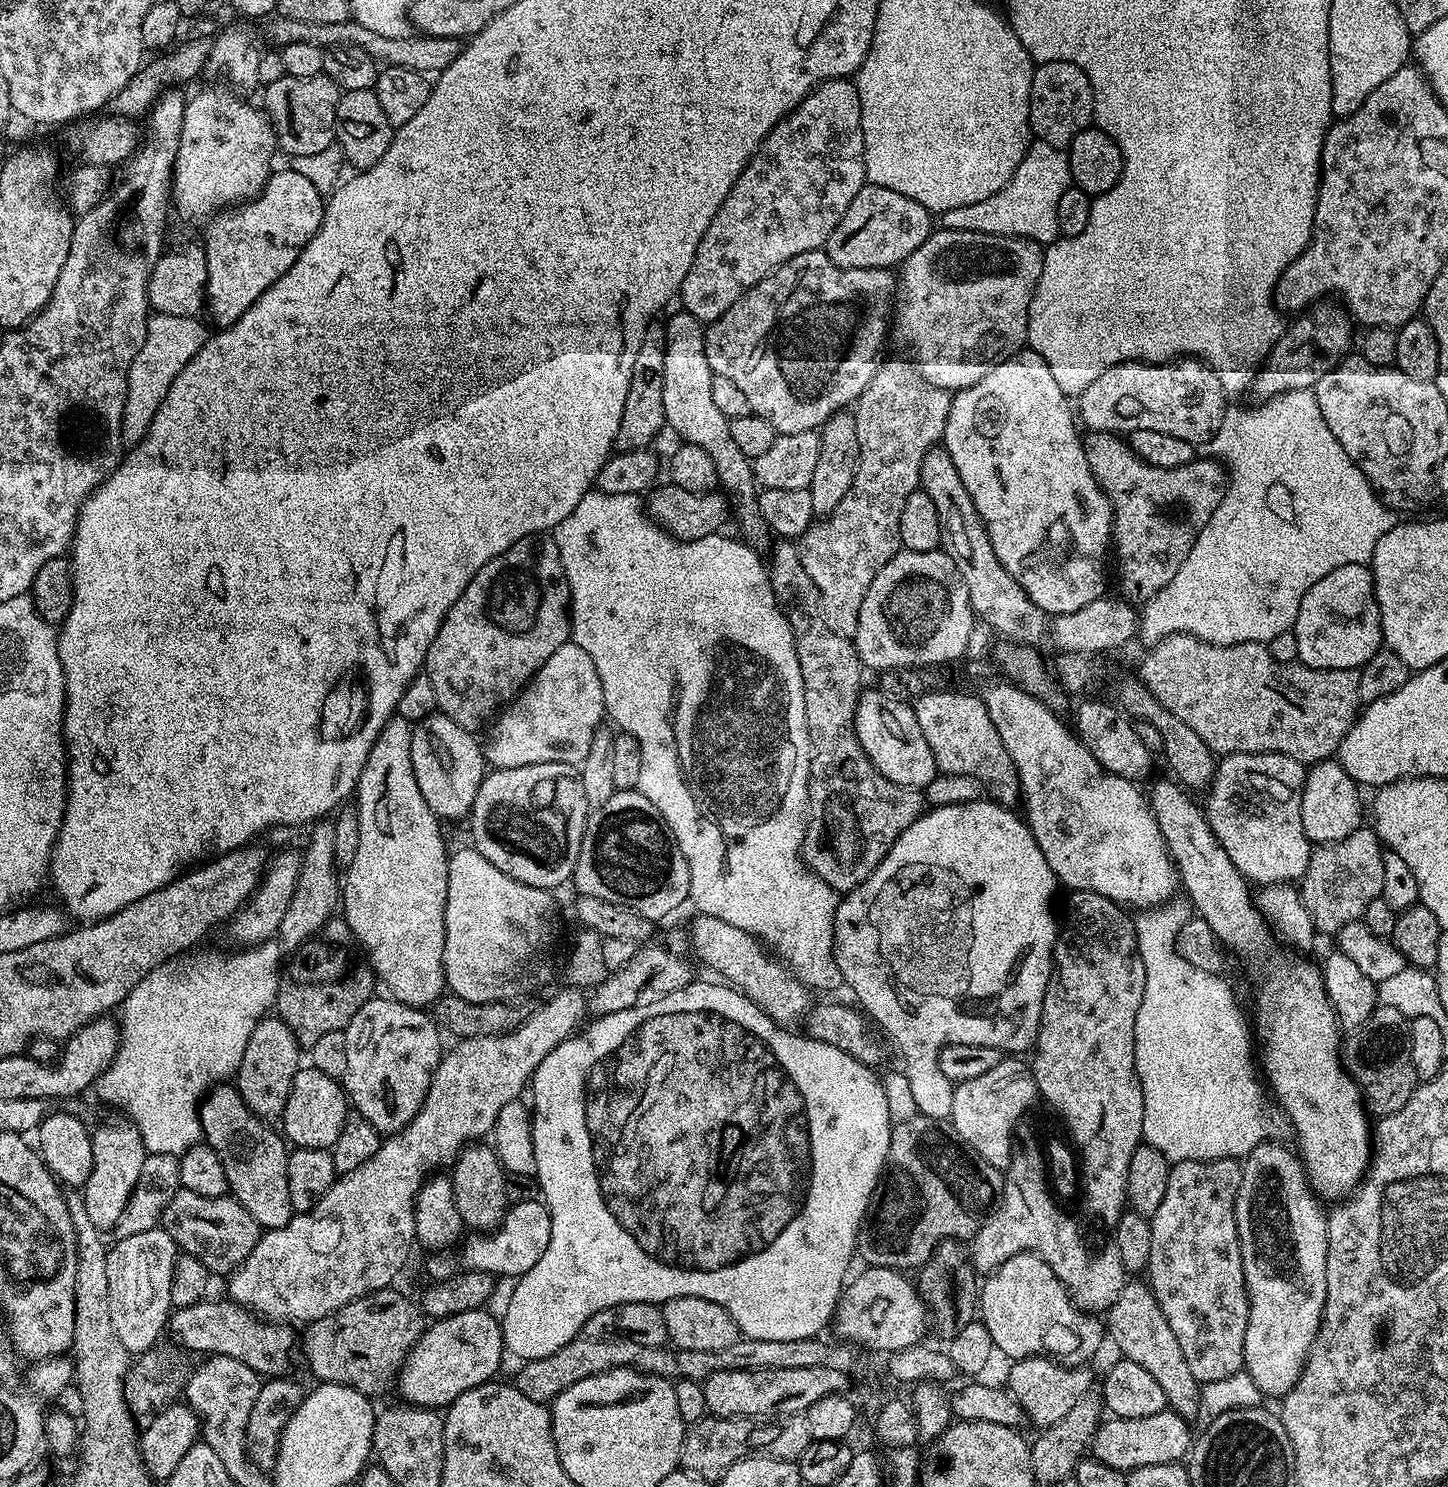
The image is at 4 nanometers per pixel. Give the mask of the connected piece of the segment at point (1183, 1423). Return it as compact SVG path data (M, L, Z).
M1171 1410L1150 1414L1150 1418L1108 1418L1096 1429L1090 1452L1106 1466L1121 1470L1175 1464L1187 1457L1194 1443L1194 1432L1188 1427L1189 1421Z

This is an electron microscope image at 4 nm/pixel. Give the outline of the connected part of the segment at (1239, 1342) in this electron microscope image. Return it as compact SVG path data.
M1177 1160L1170 1167L1170 1178L1166 1182L1166 1195L1158 1210L1150 1218L1152 1233L1150 1234L1150 1262L1146 1269L1146 1280L1152 1289L1158 1306L1162 1306L1162 1314L1166 1314L1166 1322L1170 1322L1170 1330L1174 1330L1174 1338L1178 1338L1178 1346L1182 1346L1182 1355L1190 1365L1190 1371L1201 1385L1218 1382L1218 1378L1230 1378L1230 1374L1241 1371L1244 1367L1244 1339L1246 1338L1246 1322L1248 1321L1248 1291L1246 1278L1242 1274L1242 1250L1238 1242L1238 1226L1236 1225L1236 1199L1240 1189L1240 1160Z

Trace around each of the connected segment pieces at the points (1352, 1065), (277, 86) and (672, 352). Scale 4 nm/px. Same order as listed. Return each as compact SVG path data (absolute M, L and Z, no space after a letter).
M1379 1005L1370 1018L1366 1018L1366 1022L1362 1022L1362 1026L1349 1035L1352 1037L1343 1041L1344 1066L1351 1074L1352 1081L1360 1087L1365 1109L1373 1117L1389 1116L1402 1110L1416 1089L1418 1081L1414 1074L1414 1062L1410 1059L1409 1023L1410 1020L1401 1011Z
M323 74L314 78L294 78L293 76L277 75L277 80L268 84L264 92L263 111L272 122L272 131L276 134L276 143L279 151L288 152L289 157L305 156L306 154L319 154L326 150L336 139L336 111L342 95L339 86Z
M677 310L666 320L666 370L662 370L662 406L664 419L669 429L673 428L686 444L697 444L710 454L718 470L719 487L730 494L731 499L740 507L740 532L753 548L763 549L763 544L770 539L768 525L760 517L756 507L758 485L752 475L752 461L741 448L734 443L730 435L728 419L718 410L712 400L710 382L713 374L710 362L706 362L706 338L704 337L705 321L694 318L694 314Z

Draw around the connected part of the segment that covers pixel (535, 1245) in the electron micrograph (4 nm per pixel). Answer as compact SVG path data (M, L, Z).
M529 1198L520 1204L511 1205L495 1232L491 1235L472 1234L463 1241L459 1249L463 1267L473 1272L501 1272L504 1276L519 1278L534 1266L534 1262L538 1262L538 1258L542 1258L542 1254L546 1254L546 1246L550 1246L551 1225L548 1207L539 1199Z

